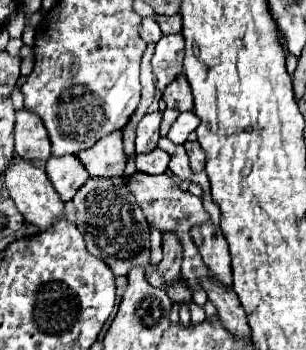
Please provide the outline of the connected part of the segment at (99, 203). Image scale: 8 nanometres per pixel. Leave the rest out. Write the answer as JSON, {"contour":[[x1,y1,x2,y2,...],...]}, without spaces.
{"contour":[[120,178,110,180,88,180,74,196,74,208,76,208,76,226,82,232,88,252,98,256,116,276,126,276,130,268,144,266,148,282,156,288,164,288,166,294,174,302,188,302,192,298,192,292,186,284,180,280,166,282,158,274,158,266,150,264,150,226,142,214,142,208,138,206,134,194,128,190,128,186]]}

